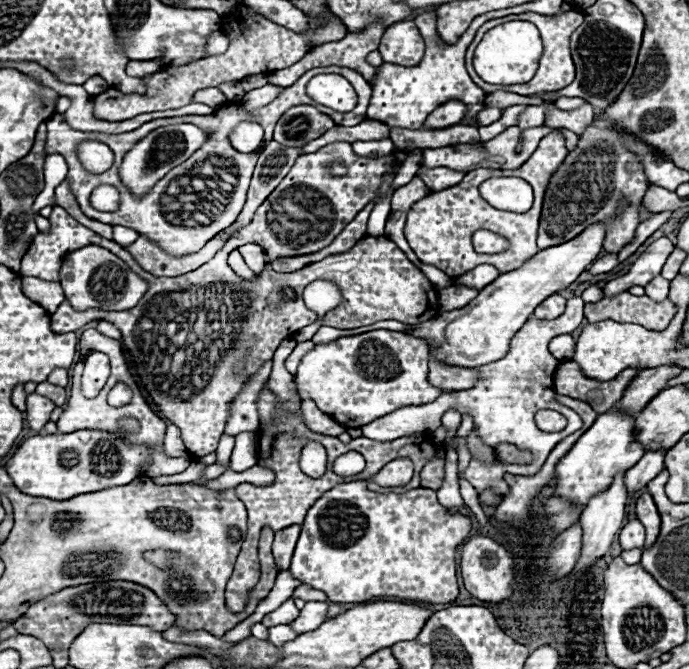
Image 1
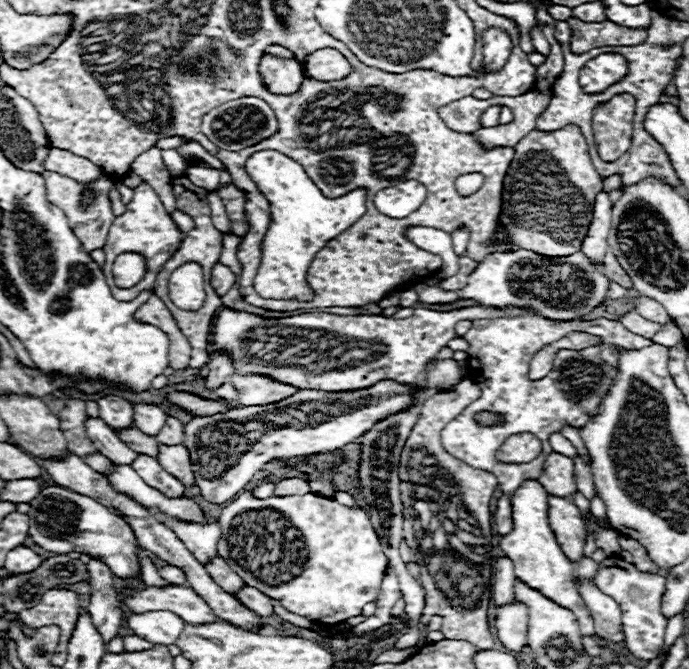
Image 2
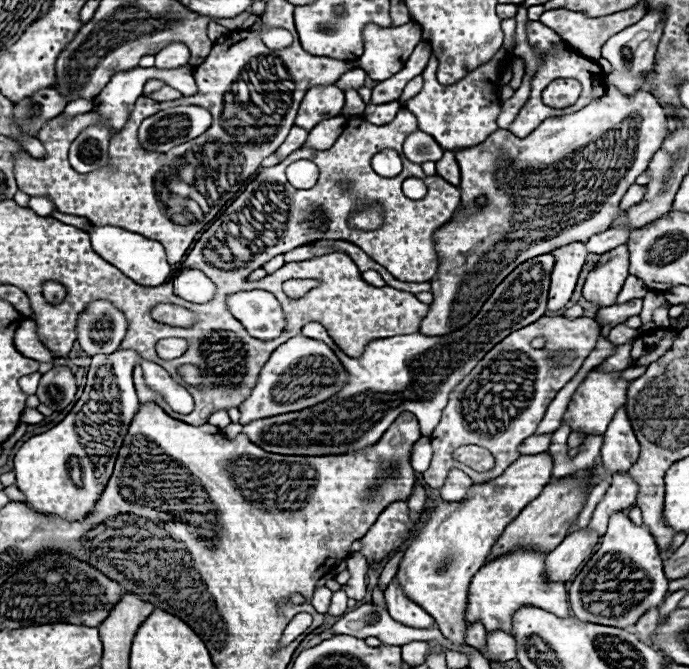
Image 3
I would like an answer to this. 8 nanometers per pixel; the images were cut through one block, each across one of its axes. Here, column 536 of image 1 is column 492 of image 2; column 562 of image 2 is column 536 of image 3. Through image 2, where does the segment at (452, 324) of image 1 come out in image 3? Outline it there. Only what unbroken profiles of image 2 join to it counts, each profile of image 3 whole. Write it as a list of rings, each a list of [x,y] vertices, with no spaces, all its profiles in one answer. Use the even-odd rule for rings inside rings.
[[[542,254],[534,260],[522,262],[498,284],[482,310],[462,330],[446,336],[422,336],[420,332],[414,332],[408,336],[378,338],[366,346],[366,352],[360,358],[350,358],[340,352],[322,324],[306,324],[302,334],[330,346],[346,368],[346,386],[322,404],[282,416],[270,416],[266,420],[254,420],[242,428],[242,434],[246,434],[248,440],[262,450],[274,454],[342,454],[378,442],[394,418],[406,410],[416,414],[418,422],[422,424],[422,436],[430,436],[440,420],[440,412],[444,410],[454,384],[458,384],[458,380],[462,380],[462,376],[466,376],[466,372],[470,372],[494,344],[504,340],[510,332],[544,316],[552,266],[552,254]]]

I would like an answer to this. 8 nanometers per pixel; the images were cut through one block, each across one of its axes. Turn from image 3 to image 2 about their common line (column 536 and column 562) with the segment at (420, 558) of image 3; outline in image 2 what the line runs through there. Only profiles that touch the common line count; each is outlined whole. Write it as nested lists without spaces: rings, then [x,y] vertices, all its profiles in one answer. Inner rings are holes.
[[[552,452],[544,460],[544,470],[542,470],[542,476],[538,480],[546,488],[548,494],[572,496],[572,492],[576,492],[572,458],[566,458],[558,452]]]

